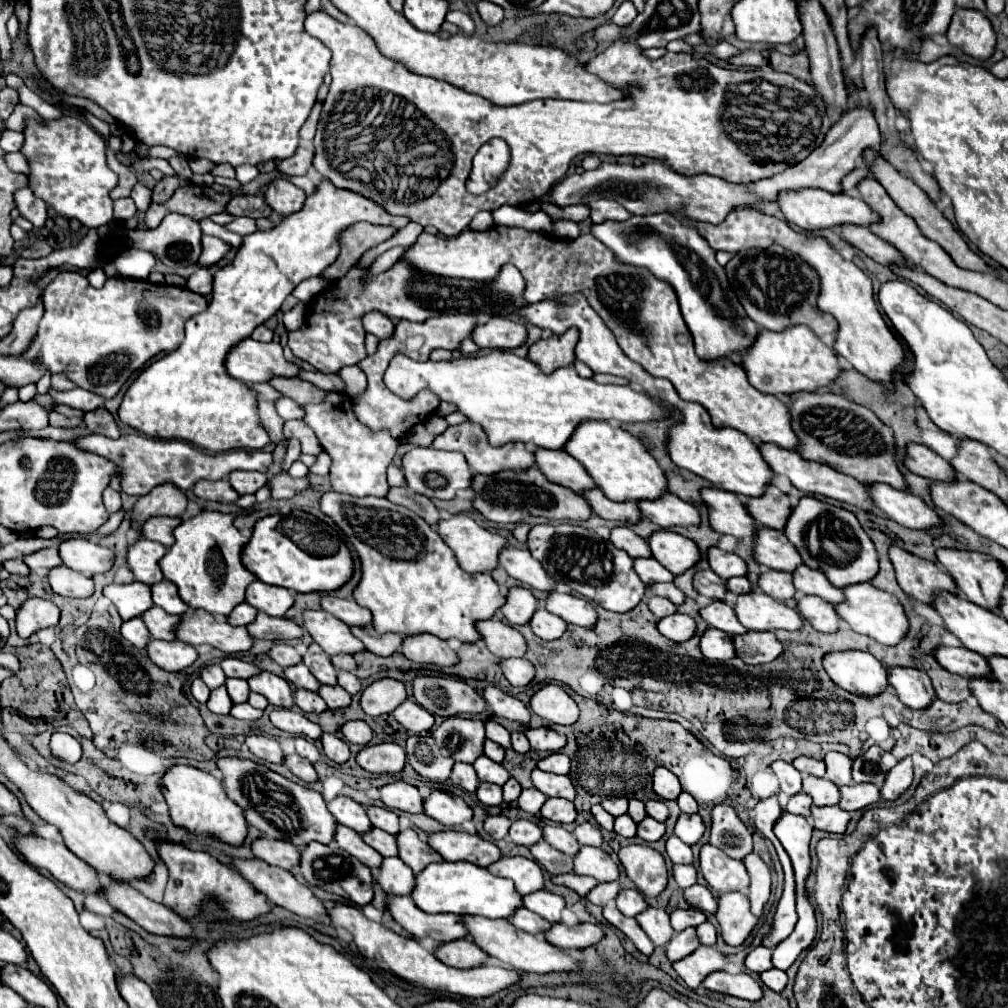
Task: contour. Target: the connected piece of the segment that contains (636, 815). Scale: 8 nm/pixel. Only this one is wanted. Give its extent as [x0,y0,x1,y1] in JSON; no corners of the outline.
[627,798,647,822]

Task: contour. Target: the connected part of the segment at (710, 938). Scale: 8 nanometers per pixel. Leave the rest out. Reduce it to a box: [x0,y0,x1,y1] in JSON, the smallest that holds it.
[697,922,715,946]

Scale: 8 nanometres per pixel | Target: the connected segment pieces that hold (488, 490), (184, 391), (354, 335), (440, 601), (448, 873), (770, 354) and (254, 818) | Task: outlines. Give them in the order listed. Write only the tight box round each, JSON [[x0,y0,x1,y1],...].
[[471,468,593,524],[119,178,409,454],[289,264,527,372],[319,492,505,642],[411,862,521,918],[741,324,841,394],[217,756,337,848]]

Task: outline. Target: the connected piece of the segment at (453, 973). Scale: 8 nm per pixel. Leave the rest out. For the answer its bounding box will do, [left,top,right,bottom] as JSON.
[327,902,519,998]

